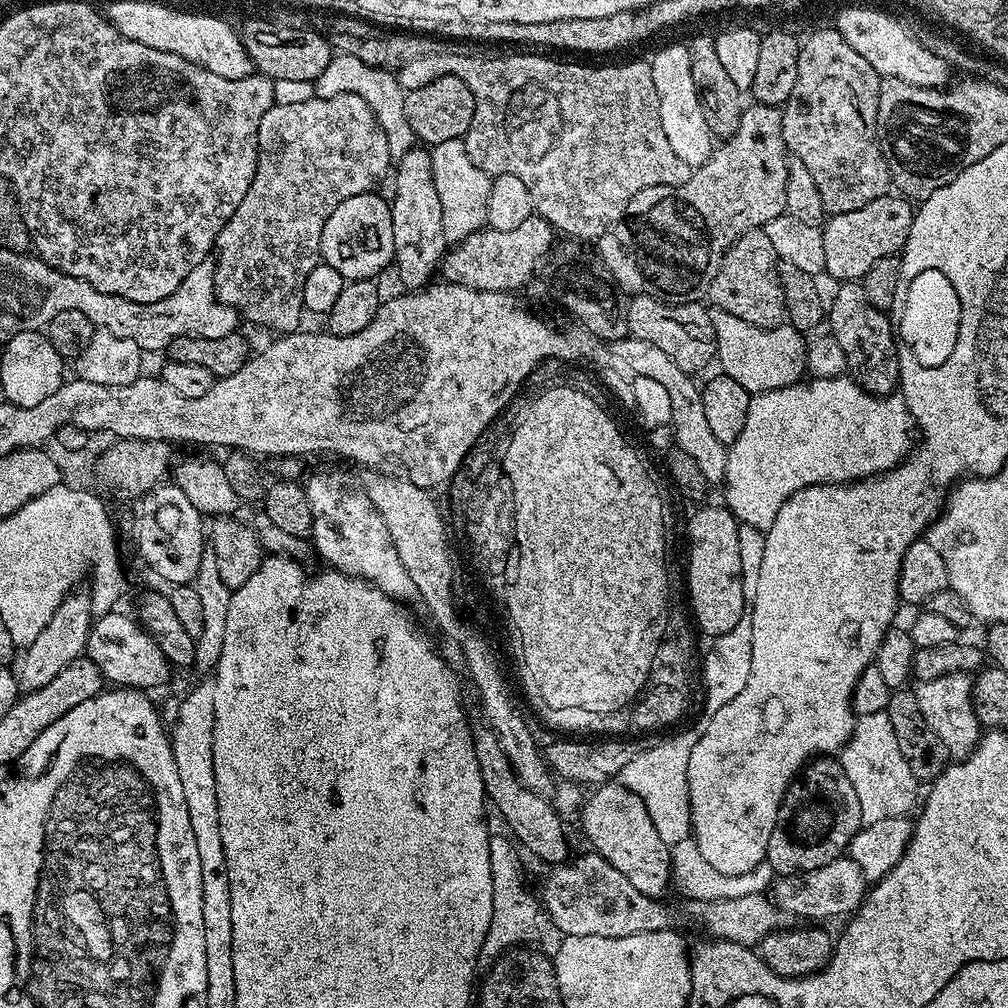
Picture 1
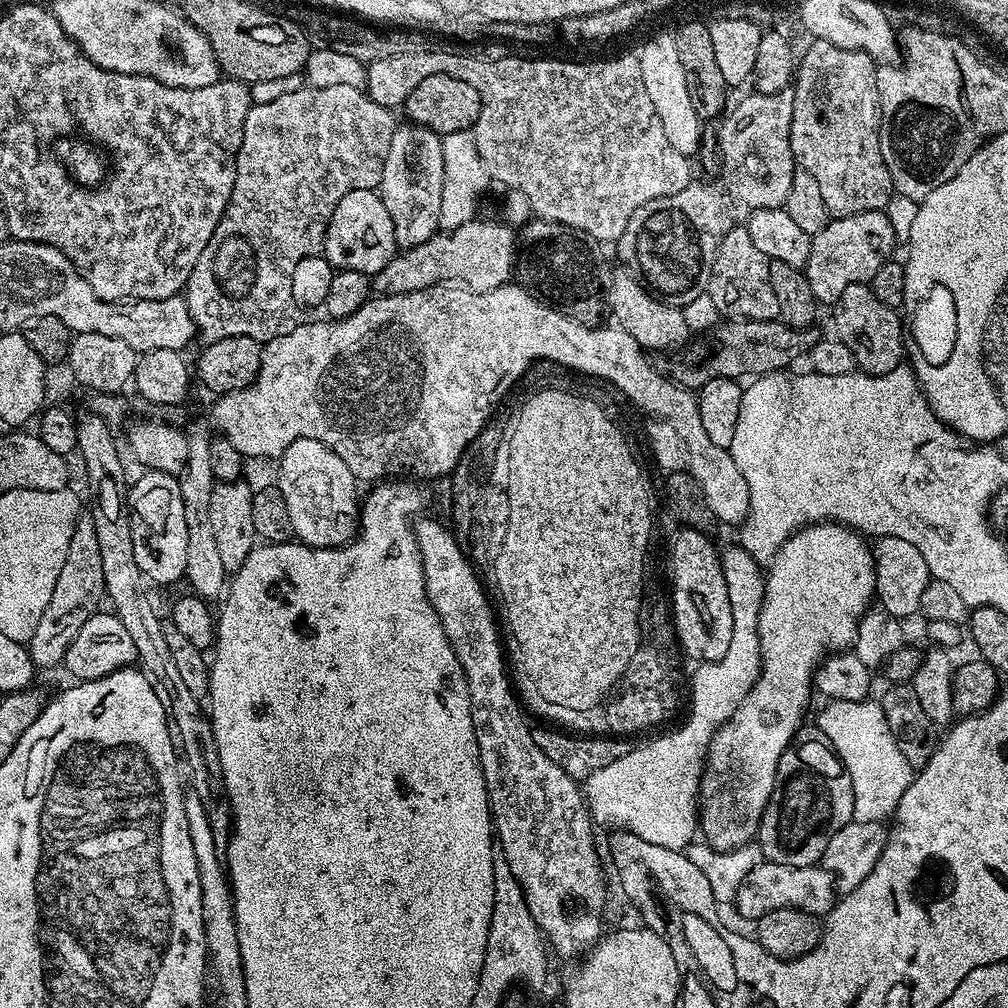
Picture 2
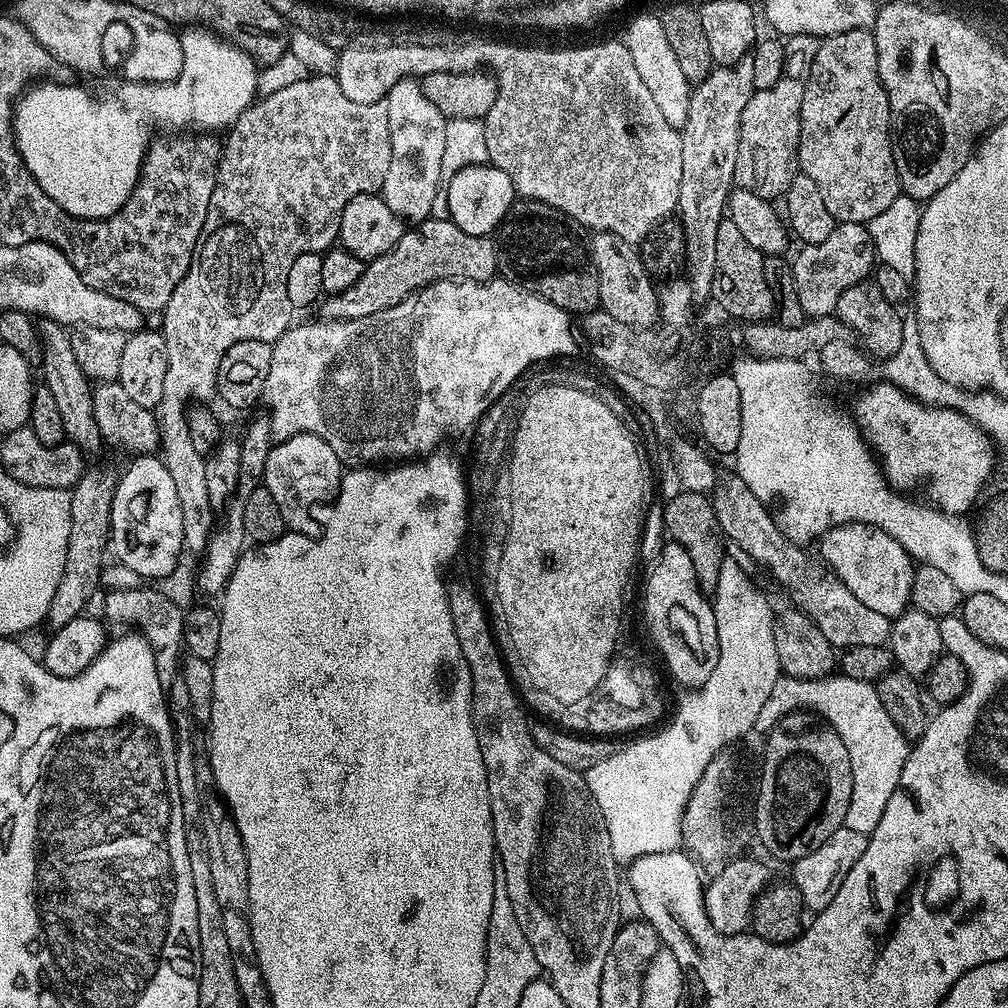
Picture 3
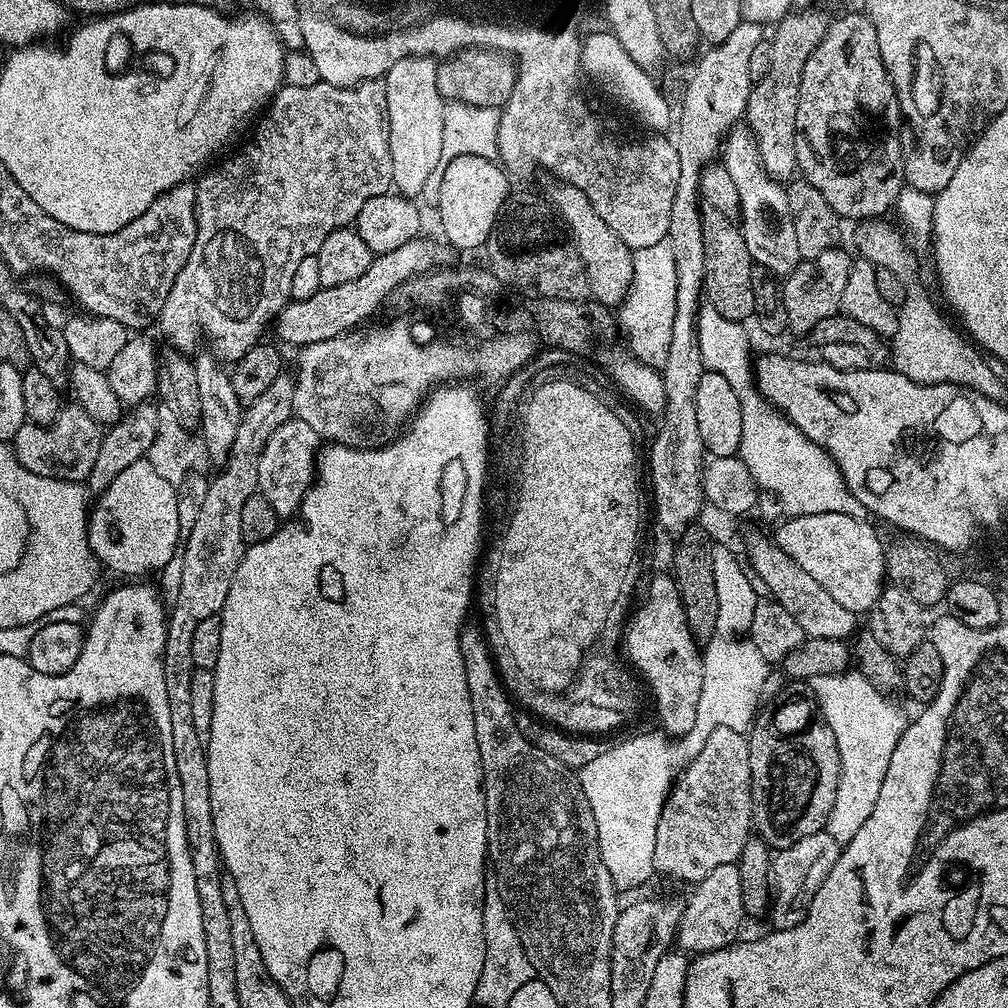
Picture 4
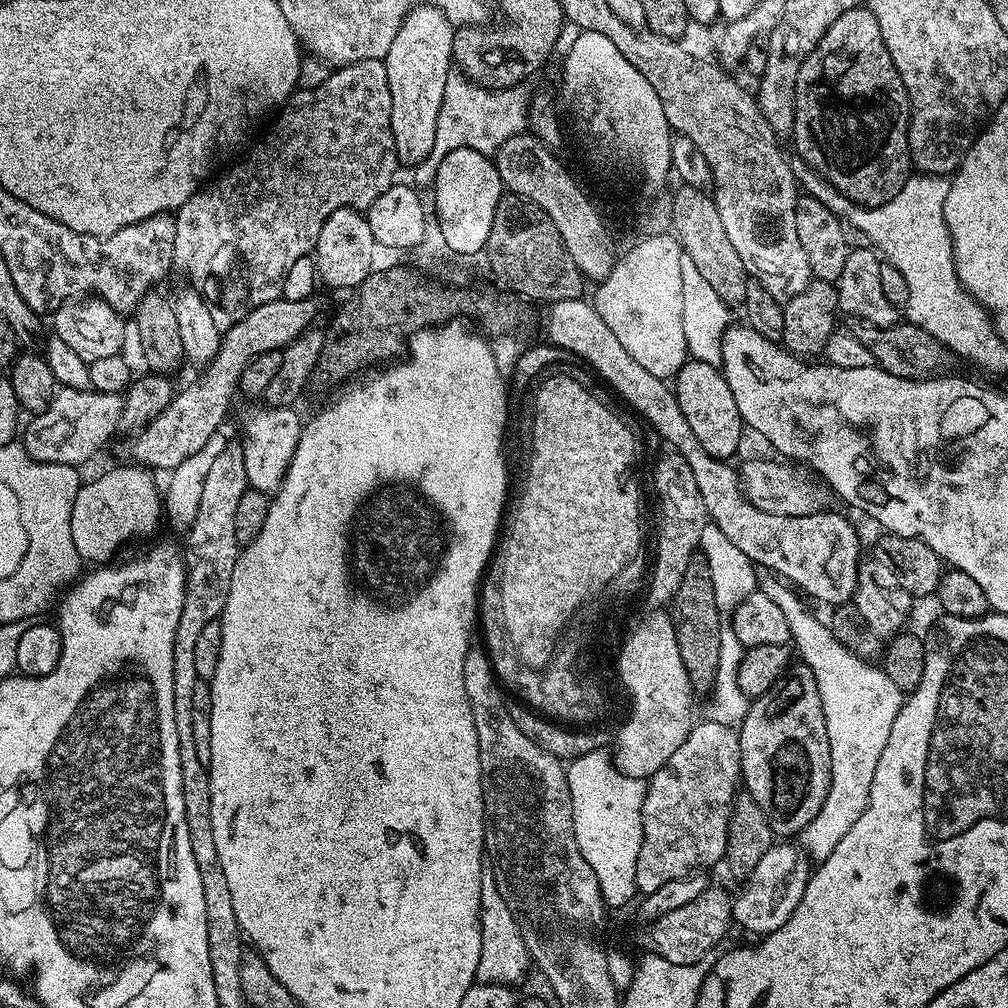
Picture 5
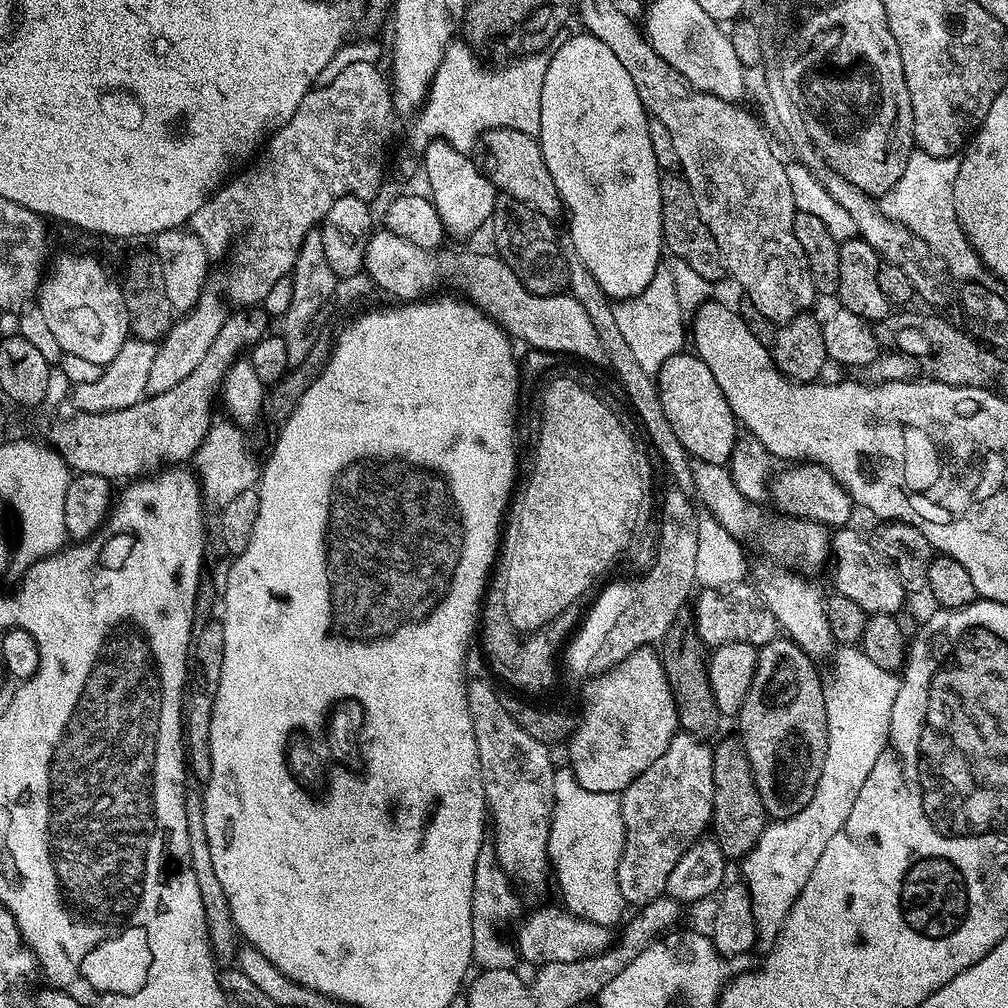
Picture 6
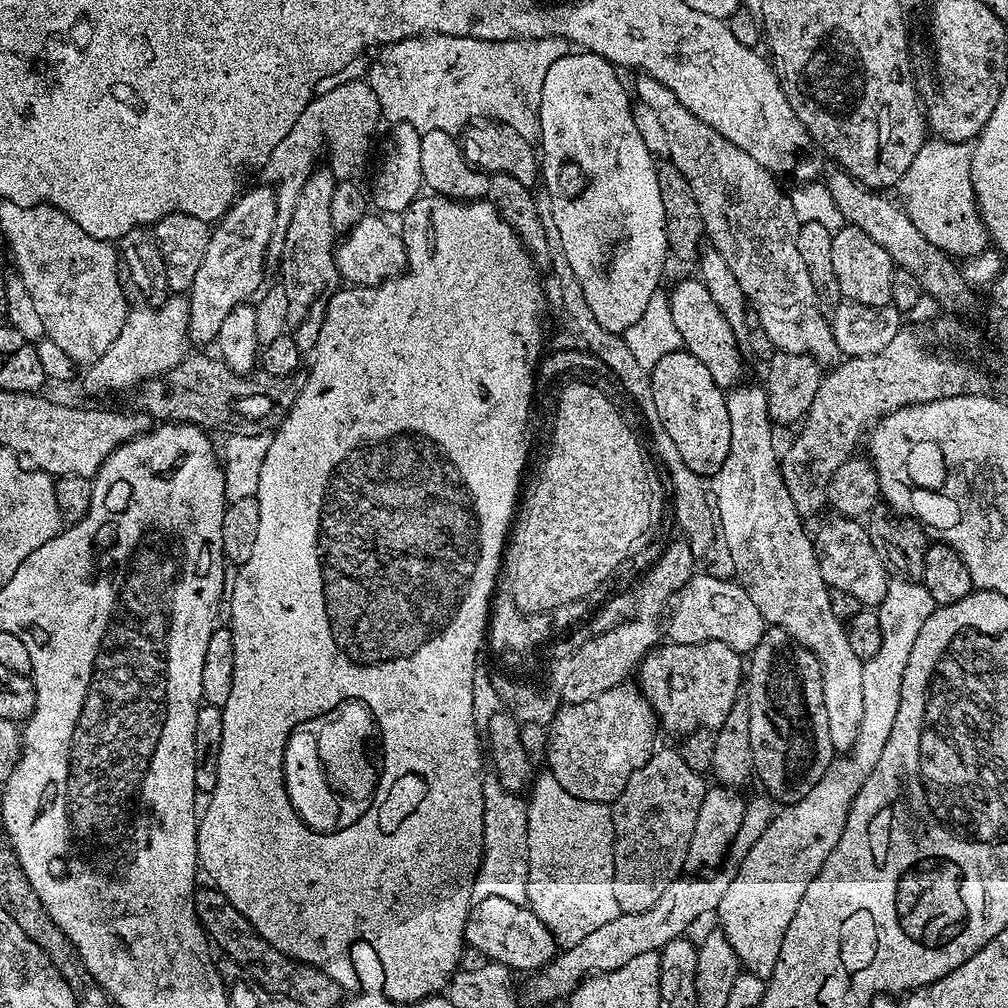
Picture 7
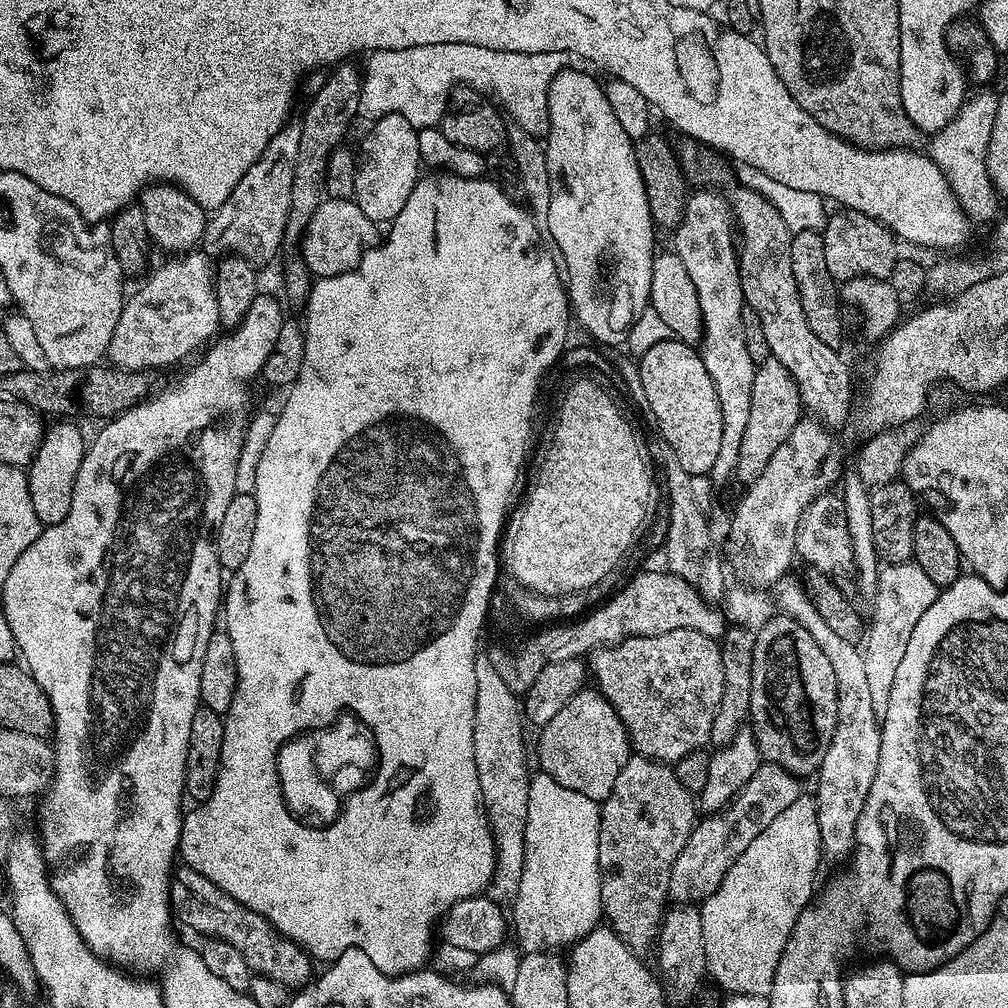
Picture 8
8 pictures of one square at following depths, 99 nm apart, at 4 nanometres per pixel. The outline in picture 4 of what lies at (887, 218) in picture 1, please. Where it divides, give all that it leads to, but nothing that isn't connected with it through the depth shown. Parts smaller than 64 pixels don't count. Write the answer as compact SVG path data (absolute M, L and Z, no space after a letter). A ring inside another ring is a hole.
M840 246L827 248L809 260L801 259L798 267L789 276L783 277L782 295L786 310L786 324L790 329L807 334L822 322L822 318L830 318L840 312L842 293L846 290L846 278L850 278L853 257L847 256Z

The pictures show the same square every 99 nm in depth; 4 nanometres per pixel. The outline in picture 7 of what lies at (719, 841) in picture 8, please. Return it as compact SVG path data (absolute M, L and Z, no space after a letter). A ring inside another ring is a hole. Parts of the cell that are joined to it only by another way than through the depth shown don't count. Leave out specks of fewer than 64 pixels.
M759 794L753 800L749 799L744 805L742 826L732 844L728 847L728 855L724 857L723 865L707 874L681 874L662 890L658 902L641 912L620 912L608 919L604 926L592 934L587 934L572 948L564 948L542 971L535 977L536 981L528 988L528 996L534 1003L543 1000L560 1000L571 996L572 992L588 979L589 976L600 976L603 972L613 972L630 962L630 958L638 958L638 954L660 952L670 942L681 939L684 932L695 920L704 915L715 913L716 907L722 902L736 869L746 858L750 846L762 838L762 830L770 826L774 815L774 804L767 795Z

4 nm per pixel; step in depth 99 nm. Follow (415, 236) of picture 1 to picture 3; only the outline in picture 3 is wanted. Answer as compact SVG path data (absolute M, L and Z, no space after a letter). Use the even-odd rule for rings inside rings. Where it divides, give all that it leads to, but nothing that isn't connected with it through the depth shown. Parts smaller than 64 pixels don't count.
M419 79L403 80L390 90L386 97L390 118L390 170L386 170L386 182L380 187L386 206L394 210L409 225L423 224L433 215L436 199L442 196L442 154L446 154L446 126L448 120L426 98L423 83Z

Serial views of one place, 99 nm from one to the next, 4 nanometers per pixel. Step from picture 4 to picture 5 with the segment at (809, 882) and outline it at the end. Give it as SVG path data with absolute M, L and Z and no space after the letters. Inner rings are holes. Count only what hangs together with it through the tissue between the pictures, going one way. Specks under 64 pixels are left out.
M773 843L762 858L758 858L758 866L743 881L740 893L732 900L732 918L756 938L768 938L774 930L786 926L790 914L802 902L802 894L810 882L810 864L805 853L795 843Z

